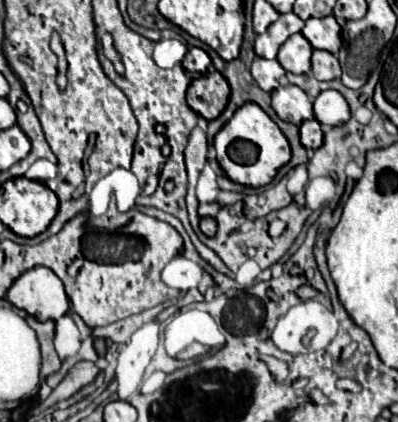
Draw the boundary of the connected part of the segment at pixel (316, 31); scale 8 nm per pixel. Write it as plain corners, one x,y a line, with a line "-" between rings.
333,16
323,18
309,18
301,34
309,40
309,44
317,50
327,50
337,54
341,48
341,26

